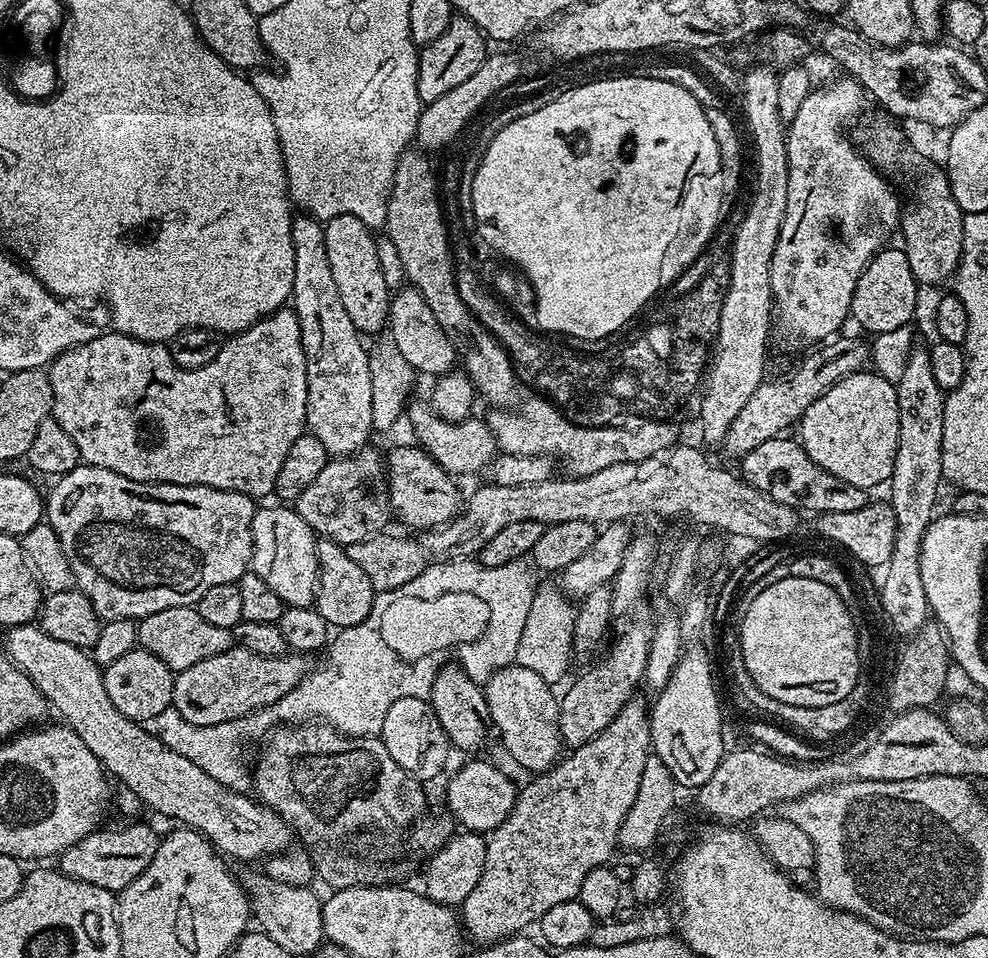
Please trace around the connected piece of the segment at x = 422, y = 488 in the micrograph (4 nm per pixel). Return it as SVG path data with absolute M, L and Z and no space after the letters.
M400 444L386 456L386 475L388 477L388 499L393 509L400 512L400 520L412 528L427 530L439 524L447 524L462 511L462 496L455 479L436 459L423 448L412 444Z

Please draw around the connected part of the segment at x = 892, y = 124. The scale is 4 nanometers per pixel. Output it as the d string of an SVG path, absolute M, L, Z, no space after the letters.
M880 114L877 120L872 120L860 132L859 147L865 156L872 161L874 167L880 169L885 177L901 176L904 184L908 187L908 200L903 205L898 225L899 235L904 235L902 247L906 258L910 258L910 270L914 274L917 285L944 284L953 279L956 274L956 267L962 258L962 240L964 238L964 218L966 213L958 206L956 195L950 190L947 171L940 168L932 160L927 160L914 145L908 141L908 136L899 128L897 121L891 115Z

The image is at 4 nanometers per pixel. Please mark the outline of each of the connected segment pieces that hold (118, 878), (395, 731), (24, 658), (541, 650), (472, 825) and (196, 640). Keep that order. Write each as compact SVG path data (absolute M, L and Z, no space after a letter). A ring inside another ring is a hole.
M132 824L129 828L104 831L91 832L60 853L58 868L70 878L90 882L90 886L102 886L102 890L119 894L126 886L130 886L130 882L134 882L134 878L138 878L138 874L142 874L142 870L146 870L146 866L150 866L150 862L154 862L154 854L158 854L162 836L148 824Z
M398 698L398 702L386 710L386 719L382 721L378 738L386 750L390 750L390 758L394 758L402 770L421 782L428 782L431 776L438 775L450 753L448 735L442 730L442 722L438 722L431 703L425 698Z
M35 623L18 624L9 627L7 632L6 647L12 661L38 686L51 707L60 711L59 719L72 728L74 734L86 742L86 746L90 746L90 754L98 758L105 773L112 778L117 776L121 780L119 783L129 788L145 809L153 808L158 815L176 820L172 822L177 825L201 832L216 847L217 852L228 858L233 856L236 860L263 861L269 856L277 856L293 843L294 836L288 823L274 809L251 795L222 786L222 782L210 778L202 766L194 766L190 758L182 758L178 750L170 750L170 746L166 746L166 742L162 742L155 731L148 729L147 732L143 723L126 718L126 714L122 714L122 710L110 702L110 694L106 694L101 665L85 649L70 646L70 642L58 642L58 638L50 638L50 634L46 634Z
M537 587L534 602L530 602L530 614L526 617L526 626L522 630L515 658L515 663L526 666L526 670L534 670L534 674L553 686L559 685L559 680L567 674L568 659L574 656L572 639L577 610L577 605L557 588Z
M468 758L464 765L452 776L448 784L448 808L453 821L465 832L490 834L514 810L518 795L518 784L515 784L500 768L495 768L488 760Z
M170 606L170 610L158 610L158 614L143 616L138 621L136 639L139 647L154 654L154 658L162 658L174 674L234 647L233 629L206 622L195 606Z

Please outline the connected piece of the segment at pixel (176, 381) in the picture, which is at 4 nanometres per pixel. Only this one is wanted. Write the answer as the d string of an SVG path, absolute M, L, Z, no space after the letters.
M291 307L279 308L257 324L250 325L246 331L229 335L218 358L214 358L214 362L205 368L178 366L172 357L171 347L163 343L139 340L115 330L107 331L101 331L90 342L82 342L66 350L46 369L52 387L51 419L56 420L58 426L70 434L70 438L74 438L74 446L78 446L83 463L114 470L114 474L122 474L122 478L143 484L197 484L227 492L241 492L253 498L271 497L275 493L278 470L282 467L286 453L306 432L306 354L302 350L302 326L298 326L298 314Z

